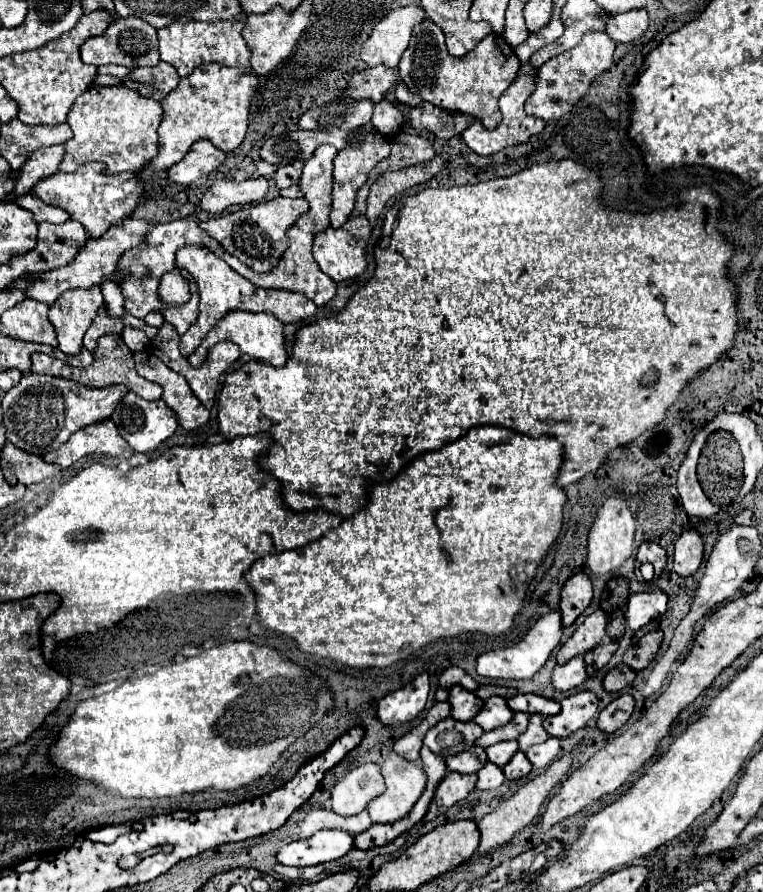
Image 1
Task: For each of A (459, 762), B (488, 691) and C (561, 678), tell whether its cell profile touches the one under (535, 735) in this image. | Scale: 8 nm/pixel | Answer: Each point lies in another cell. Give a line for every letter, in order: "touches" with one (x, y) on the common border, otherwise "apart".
A: apart
B: apart
C: apart

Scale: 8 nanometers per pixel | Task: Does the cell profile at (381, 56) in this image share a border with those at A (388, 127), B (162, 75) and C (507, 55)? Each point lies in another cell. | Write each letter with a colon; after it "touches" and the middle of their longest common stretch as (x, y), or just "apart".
A: apart
B: apart
C: touches (408, 42)

